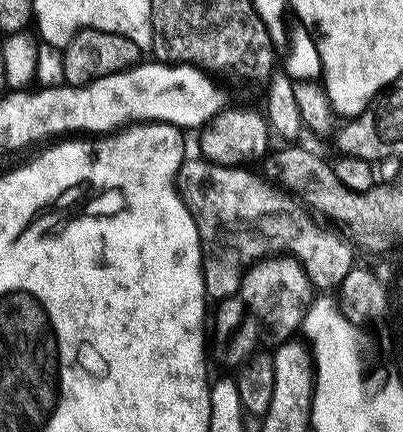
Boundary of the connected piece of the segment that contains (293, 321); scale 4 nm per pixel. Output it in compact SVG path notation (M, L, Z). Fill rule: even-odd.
M272 256L262 261L259 261L258 263L251 265L245 271L245 274L243 275L242 280L241 280L240 297L241 297L241 300L244 301L247 311L251 315L257 318L258 323L261 326L261 329L264 329L265 331L272 330L275 338L277 339L276 341L278 342L282 342L282 341L285 341L286 339L289 339L291 337L290 332L294 330L296 332L301 327L301 323L304 319L304 315L307 310L308 303L309 303L309 300L311 299L311 296L312 296L312 287L308 281L307 276L304 273L304 268L296 259L294 259L291 256Z

